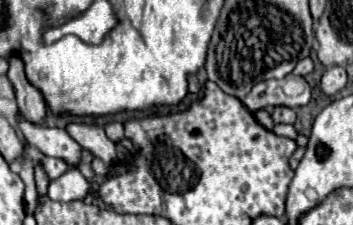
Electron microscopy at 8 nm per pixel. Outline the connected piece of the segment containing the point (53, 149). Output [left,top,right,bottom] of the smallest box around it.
[16,114,82,166]

